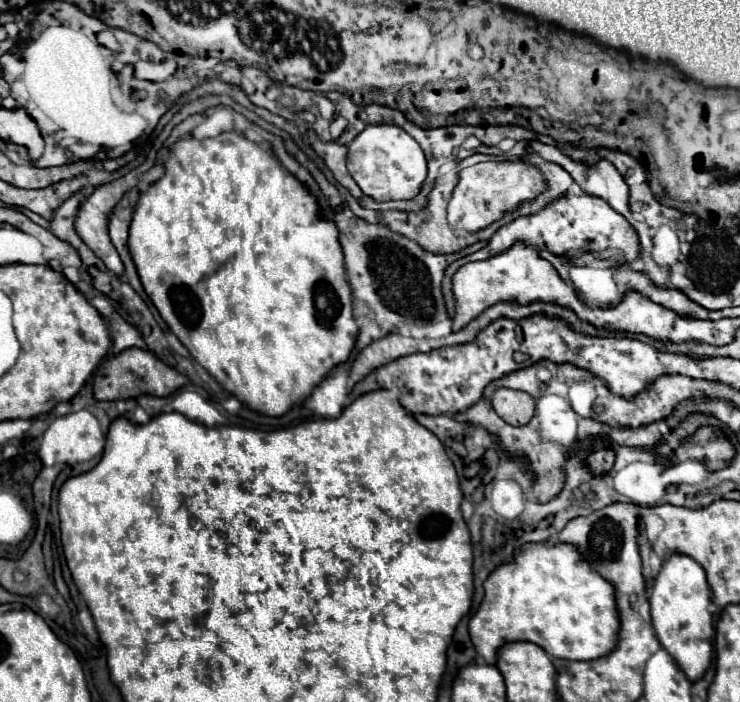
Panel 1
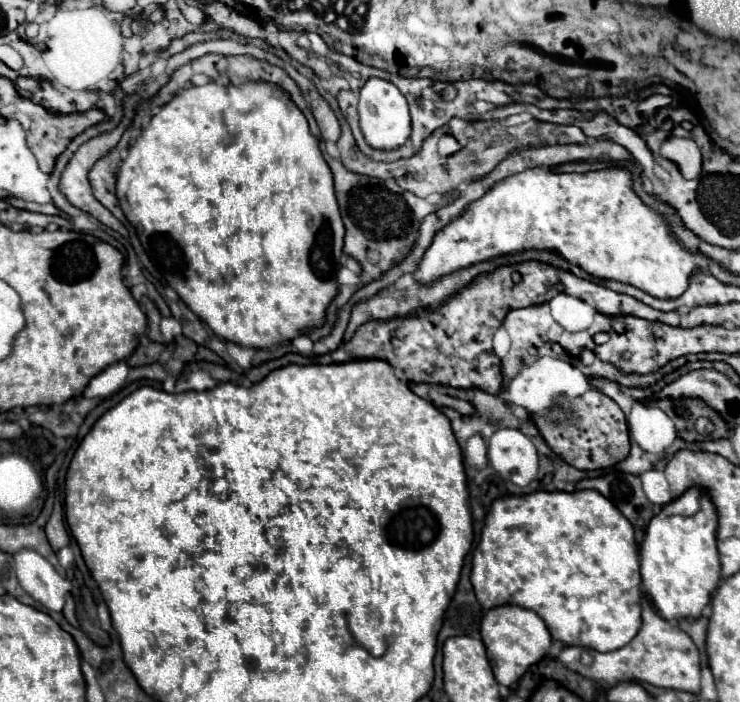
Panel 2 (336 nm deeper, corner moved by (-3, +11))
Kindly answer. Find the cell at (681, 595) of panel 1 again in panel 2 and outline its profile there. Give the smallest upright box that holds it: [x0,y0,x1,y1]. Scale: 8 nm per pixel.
[641,488,721,620]

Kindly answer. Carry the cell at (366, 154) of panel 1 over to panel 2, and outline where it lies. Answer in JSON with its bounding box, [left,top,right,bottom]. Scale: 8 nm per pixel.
[359,78,411,150]

